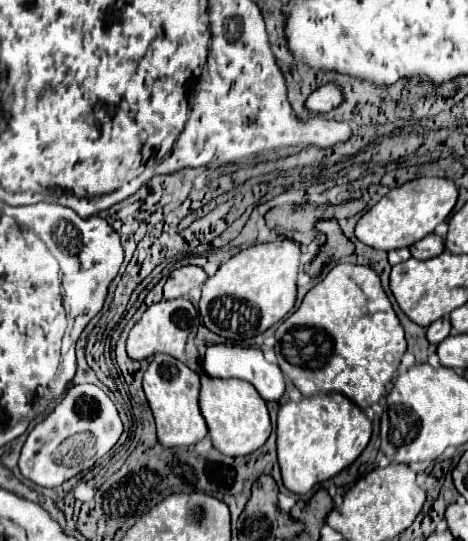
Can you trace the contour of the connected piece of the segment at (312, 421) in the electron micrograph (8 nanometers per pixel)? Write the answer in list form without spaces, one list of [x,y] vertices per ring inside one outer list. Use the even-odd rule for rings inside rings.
[[[331,392],[331,394],[303,398],[301,402],[285,402],[277,414],[277,456],[279,456],[285,488],[291,490],[293,494],[305,494],[315,484],[333,478],[365,450],[371,432],[373,432],[371,420],[363,414],[363,410],[357,404],[353,404],[343,394]]]

